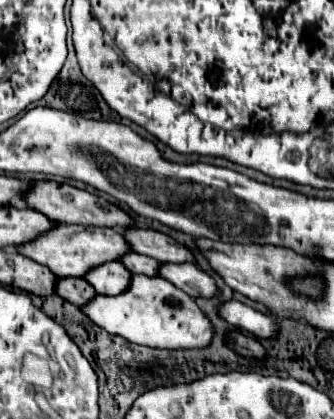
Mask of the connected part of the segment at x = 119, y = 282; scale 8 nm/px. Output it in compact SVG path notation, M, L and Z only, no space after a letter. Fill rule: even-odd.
M105 262L89 270L83 278L95 288L97 294L121 294L127 288L131 272L121 262Z

